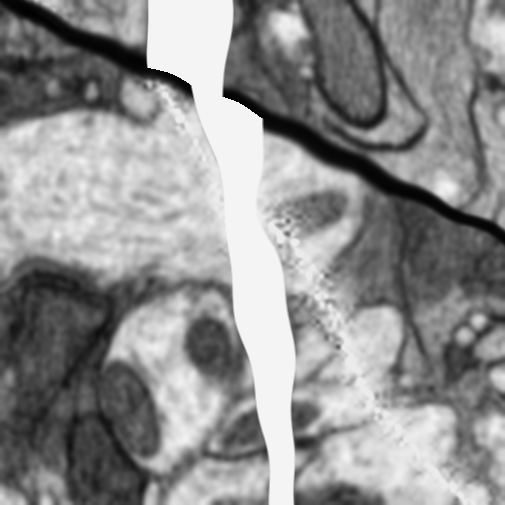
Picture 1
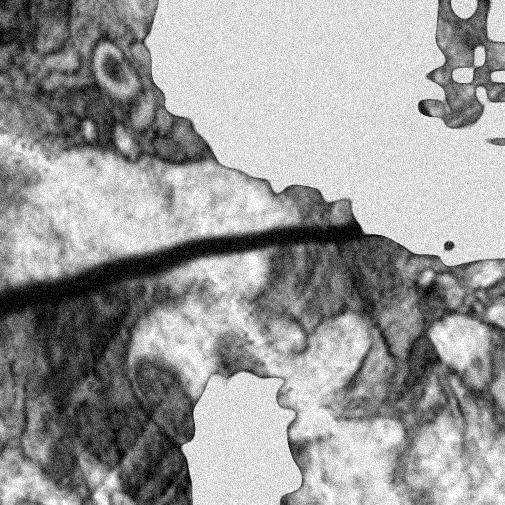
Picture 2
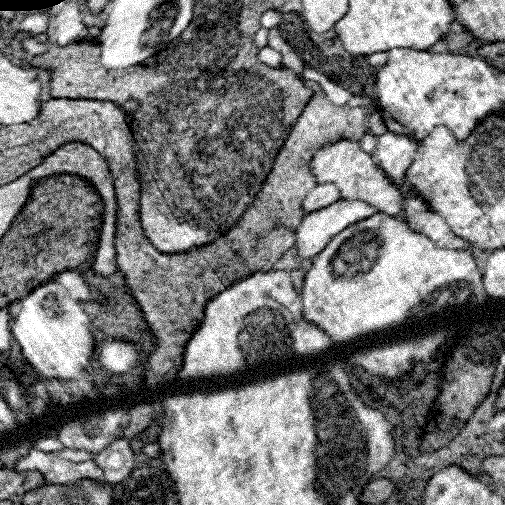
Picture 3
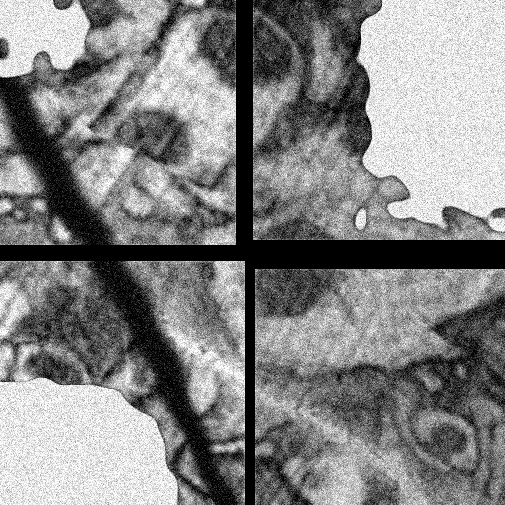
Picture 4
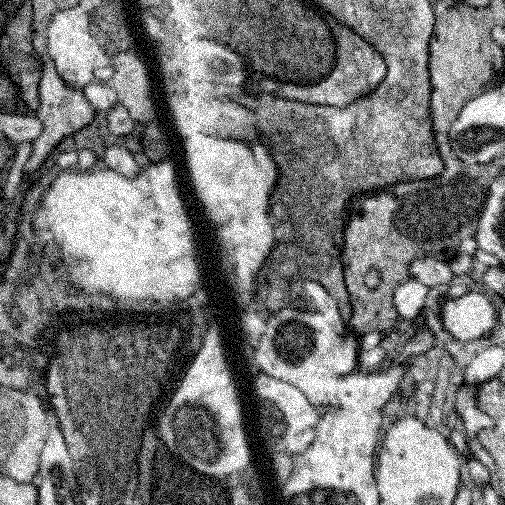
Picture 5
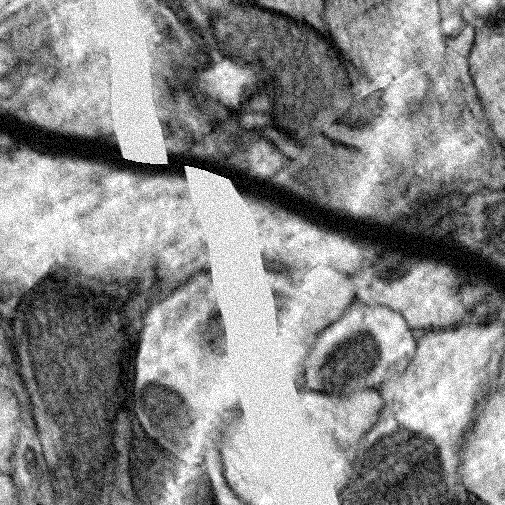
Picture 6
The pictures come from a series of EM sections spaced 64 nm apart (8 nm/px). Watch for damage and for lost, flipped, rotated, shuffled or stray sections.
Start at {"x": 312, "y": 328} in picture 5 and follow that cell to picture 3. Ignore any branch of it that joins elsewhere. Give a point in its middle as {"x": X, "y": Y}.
{"x": 358, "y": 175}

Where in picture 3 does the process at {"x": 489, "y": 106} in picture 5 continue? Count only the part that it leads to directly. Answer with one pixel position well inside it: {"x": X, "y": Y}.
{"x": 146, "y": 19}

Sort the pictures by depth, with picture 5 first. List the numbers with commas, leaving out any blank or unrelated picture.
5, 6, 1, 2, 4, 3

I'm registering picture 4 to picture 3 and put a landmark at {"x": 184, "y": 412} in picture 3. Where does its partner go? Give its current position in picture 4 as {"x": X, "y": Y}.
{"x": 427, "y": 337}

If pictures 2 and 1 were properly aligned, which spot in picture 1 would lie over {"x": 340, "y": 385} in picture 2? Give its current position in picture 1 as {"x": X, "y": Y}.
{"x": 379, "y": 374}

